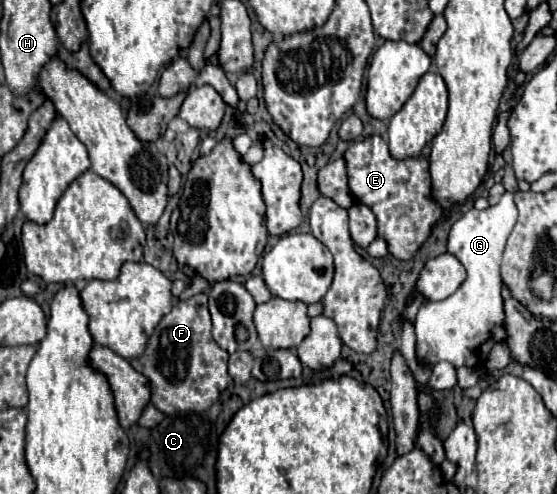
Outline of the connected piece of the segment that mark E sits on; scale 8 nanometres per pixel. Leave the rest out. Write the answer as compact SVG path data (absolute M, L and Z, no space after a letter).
M371 135L351 143L343 153L347 163L347 179L351 195L357 203L367 205L377 219L377 235L387 241L387 249L395 259L411 259L429 239L433 225L443 217L443 207L431 199L431 175L427 157L411 157L397 161L389 155L387 141Z

